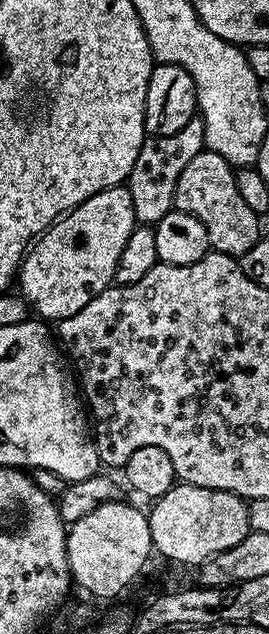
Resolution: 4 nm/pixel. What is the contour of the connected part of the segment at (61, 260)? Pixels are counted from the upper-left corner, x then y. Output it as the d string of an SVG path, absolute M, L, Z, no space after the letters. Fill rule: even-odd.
M127 187L107 188L86 198L86 202L61 216L37 236L24 253L18 273L19 295L45 322L59 322L78 314L86 302L102 294L115 281L118 257L137 227Z

